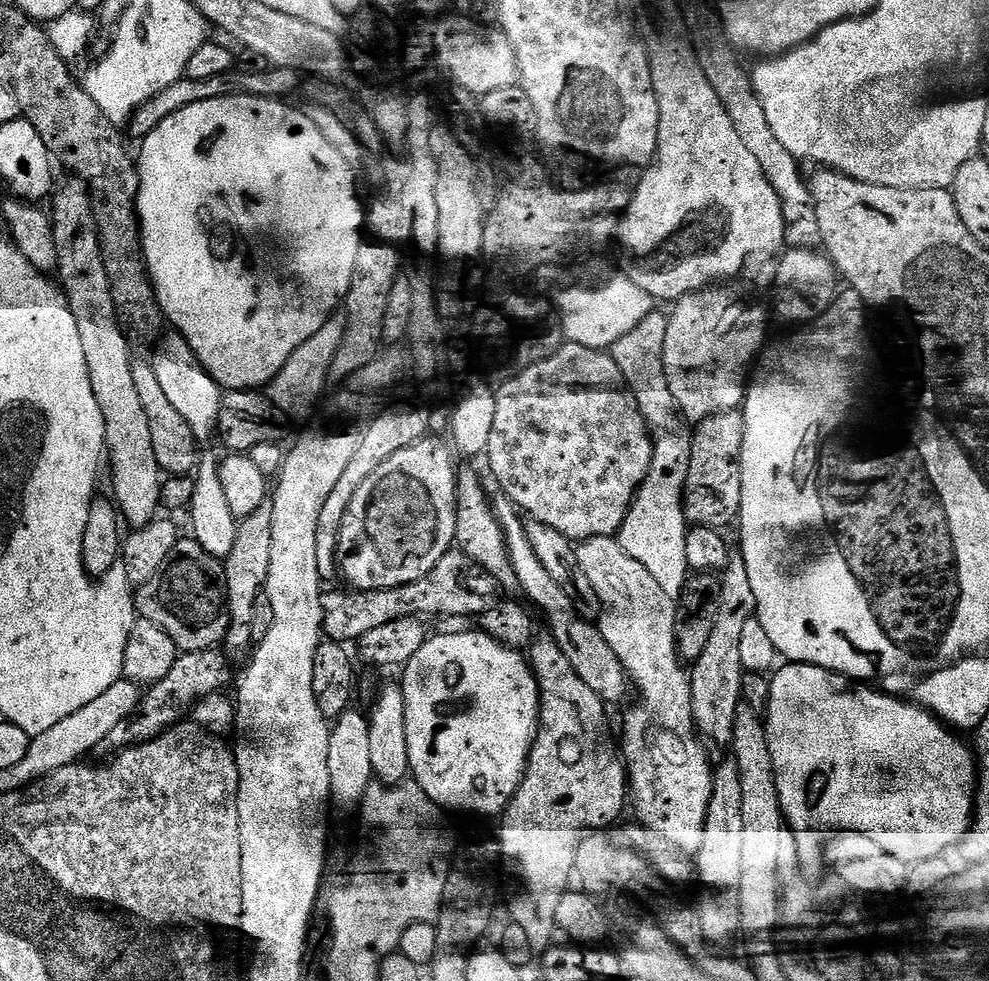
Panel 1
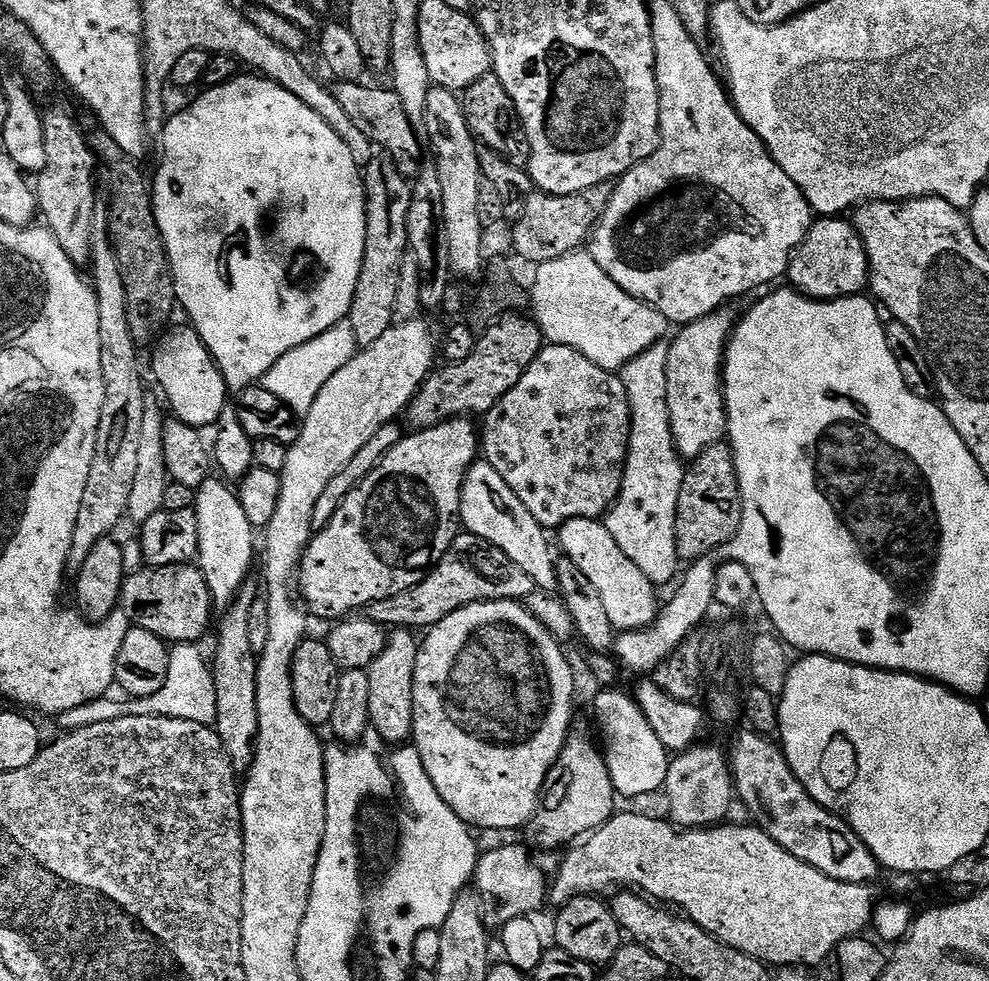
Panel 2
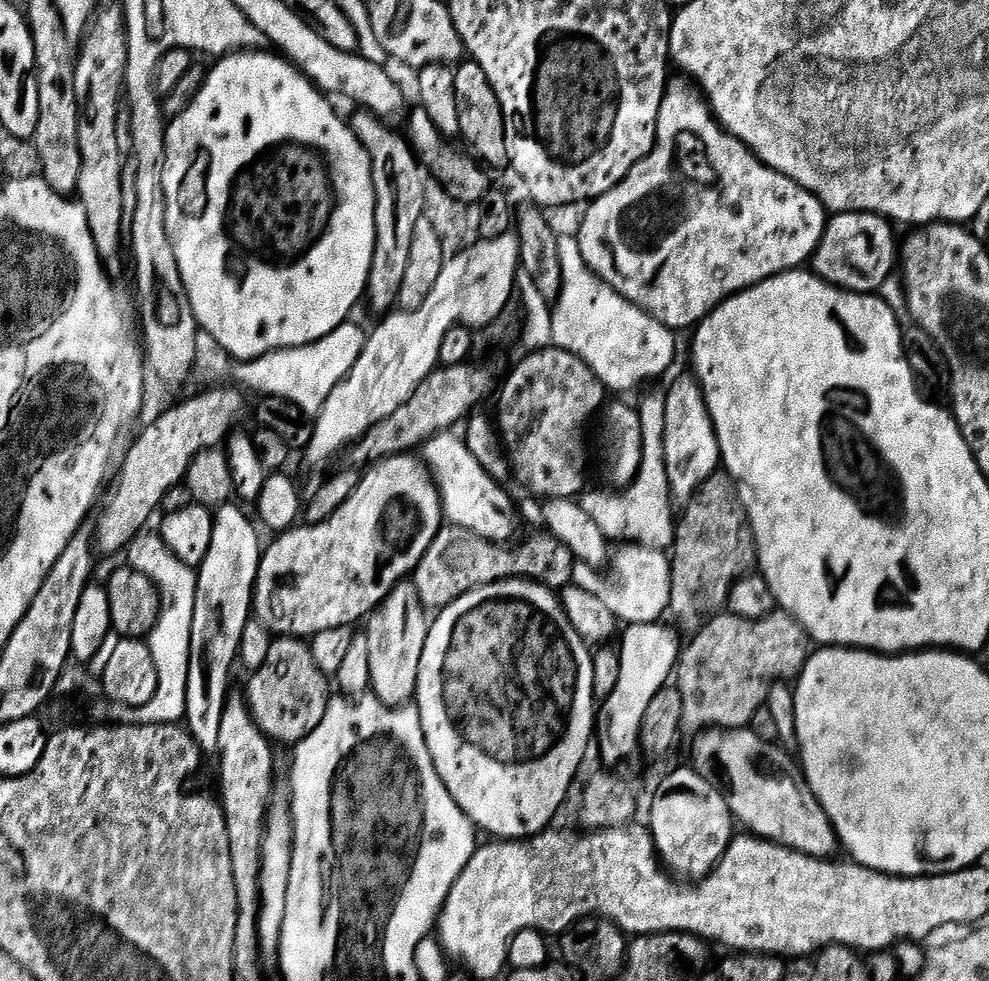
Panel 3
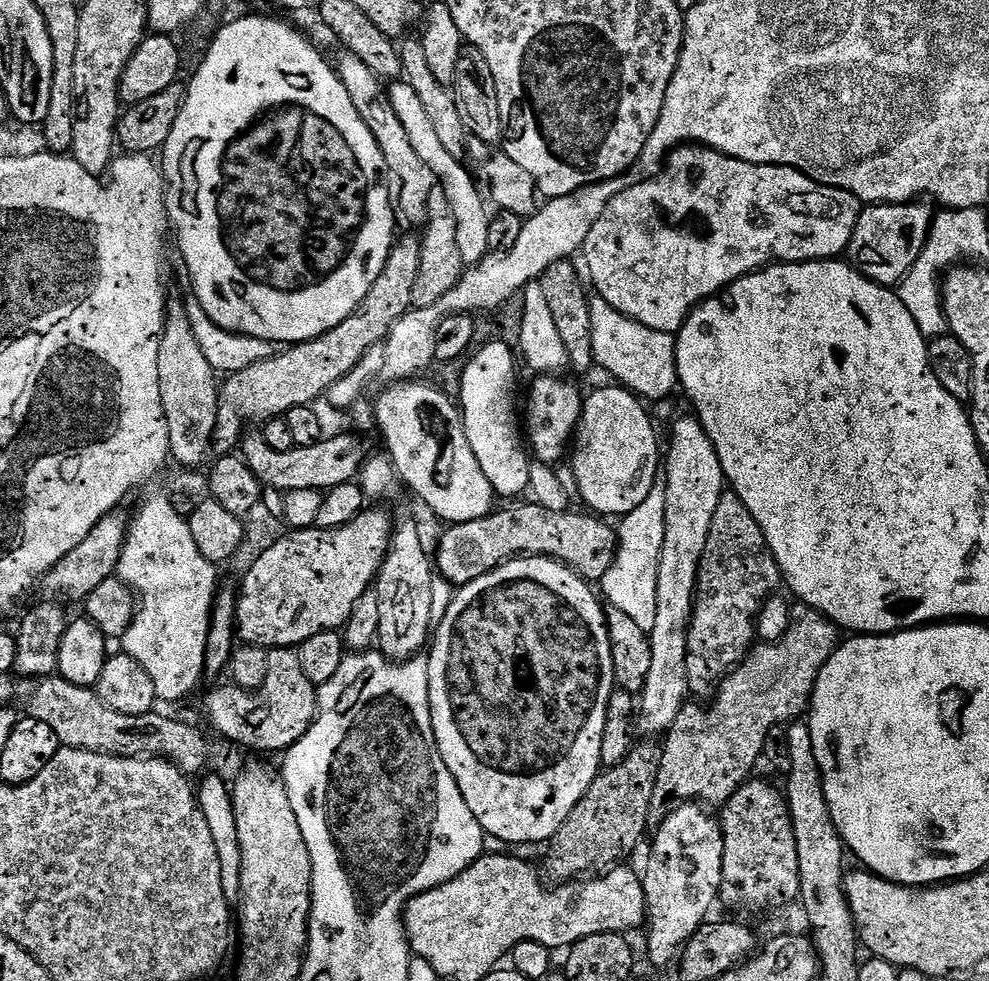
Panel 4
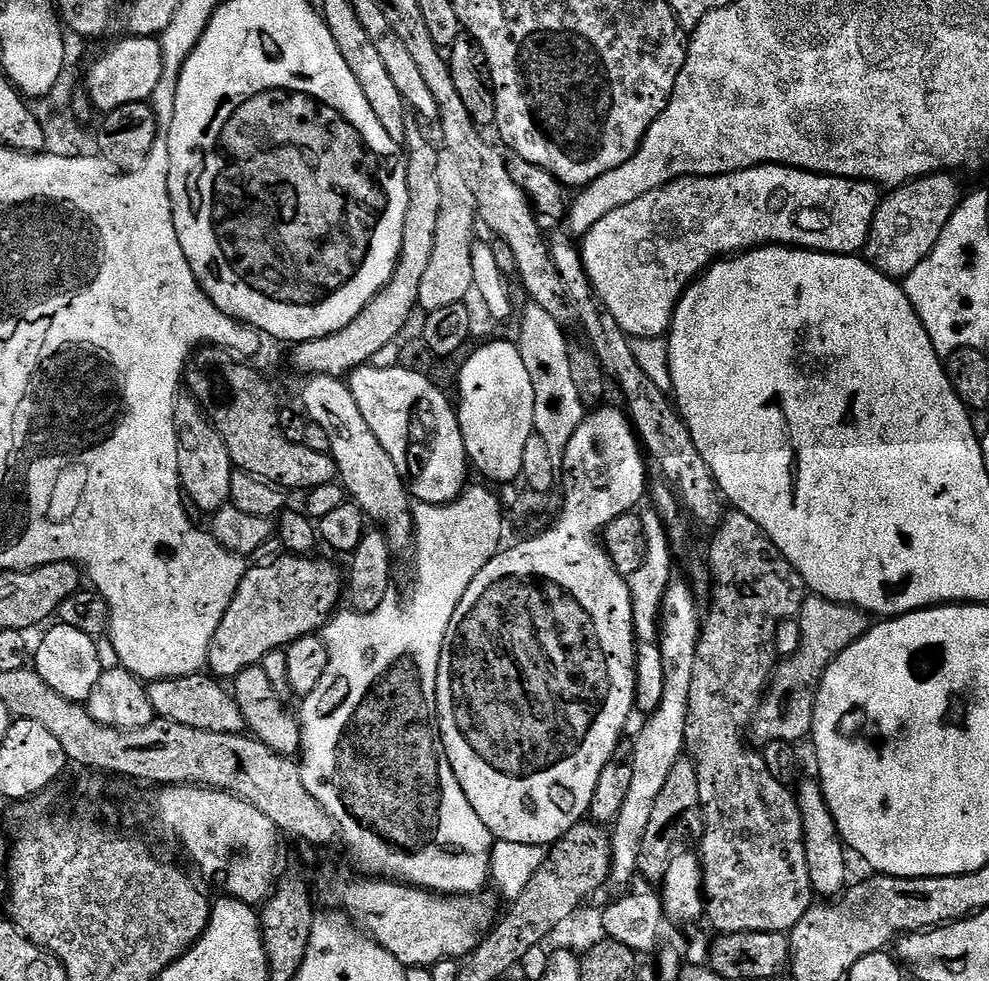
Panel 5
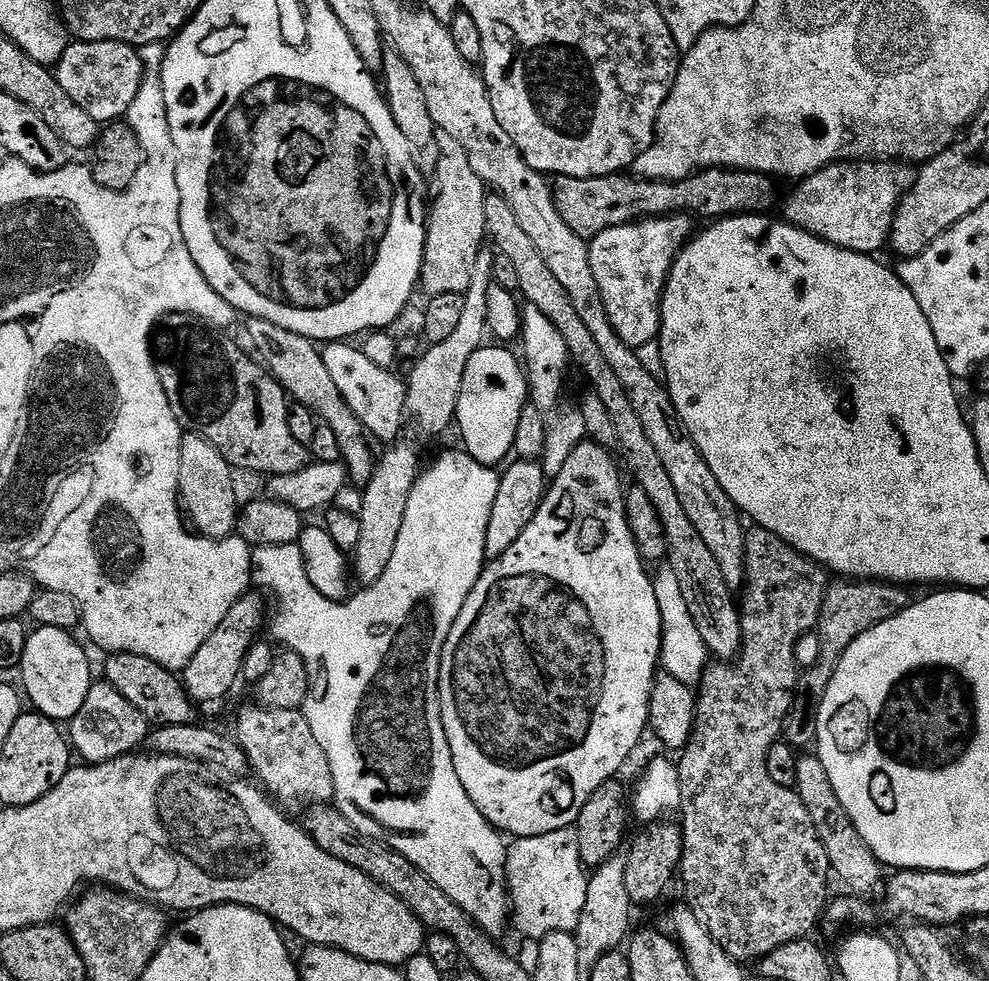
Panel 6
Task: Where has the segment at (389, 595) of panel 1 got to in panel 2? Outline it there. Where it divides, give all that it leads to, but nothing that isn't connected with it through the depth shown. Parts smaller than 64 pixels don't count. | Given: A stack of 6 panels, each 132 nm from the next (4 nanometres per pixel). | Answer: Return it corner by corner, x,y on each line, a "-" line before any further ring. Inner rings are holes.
460,534
445,556
437,560
427,574
421,575
420,581
413,588
368,605
366,615
369,620
384,625
388,630
427,630
442,622
442,618
454,614
454,610
462,610
462,606
487,600
523,601
534,591
537,591
537,586
530,574
526,574
522,566
510,562
502,550
498,550
488,540
471,534

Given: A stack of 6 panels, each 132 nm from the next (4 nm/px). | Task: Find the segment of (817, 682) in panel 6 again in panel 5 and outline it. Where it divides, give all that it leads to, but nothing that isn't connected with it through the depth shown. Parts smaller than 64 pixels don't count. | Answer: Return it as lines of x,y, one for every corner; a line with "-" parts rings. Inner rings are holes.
809,594
804,600
798,619
802,626
802,646
798,654
785,656
777,663
768,681
768,691
752,717
750,740
753,745
763,746
770,742
799,745
800,740
807,741
811,737
818,690
826,670
842,650
865,636
870,627
869,613
848,604
835,604
815,594

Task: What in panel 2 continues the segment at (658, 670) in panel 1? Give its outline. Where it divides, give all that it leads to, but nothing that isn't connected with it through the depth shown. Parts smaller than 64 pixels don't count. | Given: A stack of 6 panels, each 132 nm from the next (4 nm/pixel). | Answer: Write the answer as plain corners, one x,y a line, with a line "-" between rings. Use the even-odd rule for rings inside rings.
574,518
558,529
558,536
560,536
560,548
564,551
561,553
567,559
572,560
574,566
578,566
578,570
582,570
582,574
586,574
590,586
594,586
594,590
598,590
598,598
602,598
606,615
610,618
617,633
642,629
653,623
658,613
657,585
653,584
650,578
646,578
646,574
642,574
642,570
638,570
638,566
634,566
634,562
630,562
630,558
626,558
626,554
622,554
622,549
619,548
618,542
614,542
614,534
610,534
607,523
590,518

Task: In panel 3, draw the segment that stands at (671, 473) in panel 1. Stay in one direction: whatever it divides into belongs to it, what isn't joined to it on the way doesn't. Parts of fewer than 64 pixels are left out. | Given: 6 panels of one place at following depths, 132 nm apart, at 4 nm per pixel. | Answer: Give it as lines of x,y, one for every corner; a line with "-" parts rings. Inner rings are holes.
663,387
656,388
646,393
638,403
642,422
642,462
632,483
616,490
613,496
603,496
591,490
583,493
582,507
610,542
627,542
641,544
644,548
668,550
675,541
677,521
674,516
672,520
674,501
664,461
667,397

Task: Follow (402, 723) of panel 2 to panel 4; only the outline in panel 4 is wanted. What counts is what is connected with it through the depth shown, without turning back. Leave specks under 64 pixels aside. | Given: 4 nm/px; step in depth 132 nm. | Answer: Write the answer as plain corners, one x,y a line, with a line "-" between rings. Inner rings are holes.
395,521
392,544
380,568
380,575
376,577
374,590
378,594
376,638
379,651
393,662
411,660
423,653
429,647
434,632
434,560
429,549
428,552
424,549
420,528
414,521

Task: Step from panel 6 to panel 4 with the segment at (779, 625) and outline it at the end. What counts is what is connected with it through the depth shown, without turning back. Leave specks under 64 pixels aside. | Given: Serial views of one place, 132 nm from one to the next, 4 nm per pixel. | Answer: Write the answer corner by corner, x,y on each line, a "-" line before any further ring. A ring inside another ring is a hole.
724,491
718,502
718,510
714,510
714,522
710,522
710,534
706,538
706,550
702,554
698,576
696,605
692,607
692,621
688,631
688,690
693,697
711,698
715,696
721,680
747,658
757,639
756,618
769,596
782,584
780,567
758,522
750,514
748,504
736,492
-
749,779
740,785
729,800
723,804
719,813
720,829
724,831
724,853
722,854
722,886
718,897
721,905
728,908
741,908
744,912
760,912
763,908
784,908
787,904
796,904
800,899
800,871
798,870
798,842
794,838
794,826
792,825
792,815
788,813
788,801
783,791
775,792
764,780

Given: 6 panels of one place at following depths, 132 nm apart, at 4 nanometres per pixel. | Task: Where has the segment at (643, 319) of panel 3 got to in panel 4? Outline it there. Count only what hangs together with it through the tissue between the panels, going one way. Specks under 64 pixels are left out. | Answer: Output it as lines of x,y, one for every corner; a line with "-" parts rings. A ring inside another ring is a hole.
593,299
589,306
590,326
593,332
593,358
601,368
604,367
613,376
617,385
623,386
645,401
664,400
672,391
677,391
676,378
676,336
662,330
650,330
650,326
642,326
629,316
623,316
614,306
604,300

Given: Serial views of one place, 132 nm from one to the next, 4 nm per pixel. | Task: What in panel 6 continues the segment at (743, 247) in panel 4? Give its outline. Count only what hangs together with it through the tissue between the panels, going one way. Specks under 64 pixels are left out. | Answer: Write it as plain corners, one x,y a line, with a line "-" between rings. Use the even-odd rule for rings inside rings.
845,160
827,164
821,172
805,176
795,185
792,197
785,206
783,215
787,223
798,226
826,242
851,252
879,253
879,248
889,243
896,211
916,181
917,169
899,160
-
688,214
654,216
651,220
602,230
602,234
589,243
590,267
594,269
594,278
598,278
598,290
602,290
610,322
618,338
632,348
651,344
660,335
660,300
664,297
664,284
676,257
694,235
692,220

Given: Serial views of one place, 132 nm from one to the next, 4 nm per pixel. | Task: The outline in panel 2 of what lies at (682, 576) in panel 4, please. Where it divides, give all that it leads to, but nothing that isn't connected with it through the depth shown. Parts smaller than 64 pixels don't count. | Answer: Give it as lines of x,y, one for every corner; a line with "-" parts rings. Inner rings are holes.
728,310
712,312
706,318
698,318
694,322
683,325
676,337
673,335
669,343
669,357
666,358
666,383
668,405
670,406
670,426
676,439
676,449
685,461
696,459
702,450
711,444
719,444
728,434
728,415
724,405
724,349
734,327
734,316

